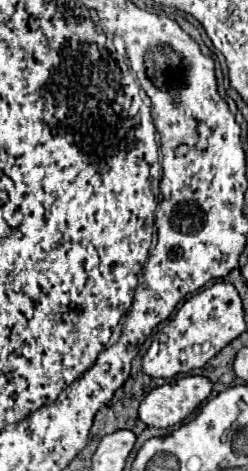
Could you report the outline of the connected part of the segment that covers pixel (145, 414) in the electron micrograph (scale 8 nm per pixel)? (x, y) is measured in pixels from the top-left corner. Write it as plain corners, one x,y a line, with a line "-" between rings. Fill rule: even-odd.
182,376
178,382
170,382
164,386
154,388
140,404
140,420
154,428
168,428
176,426
186,420
212,392
212,382
206,376

